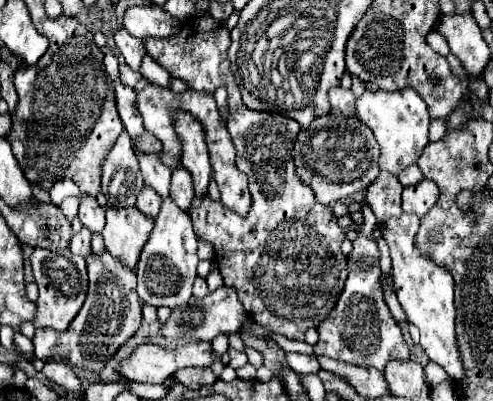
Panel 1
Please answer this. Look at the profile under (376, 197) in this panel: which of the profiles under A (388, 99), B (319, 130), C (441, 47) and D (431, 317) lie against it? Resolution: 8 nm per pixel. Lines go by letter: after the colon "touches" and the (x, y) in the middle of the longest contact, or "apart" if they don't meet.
A: touches (389, 172)
B: touches (371, 182)
C: apart
D: touches (392, 217)

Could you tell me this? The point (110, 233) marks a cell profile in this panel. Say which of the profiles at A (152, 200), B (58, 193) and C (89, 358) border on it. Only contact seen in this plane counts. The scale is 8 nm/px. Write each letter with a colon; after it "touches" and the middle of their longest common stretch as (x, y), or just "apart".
A: touches (143, 212)
B: apart
C: touches (119, 260)

